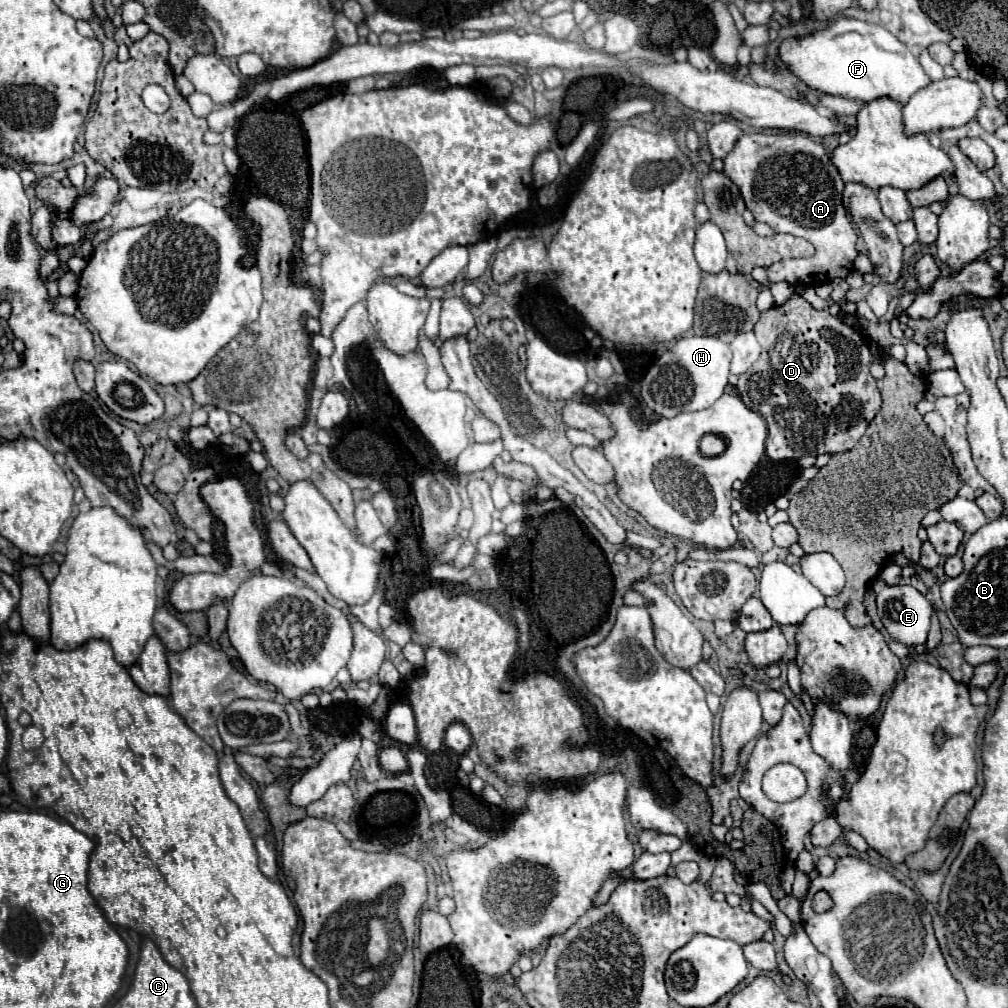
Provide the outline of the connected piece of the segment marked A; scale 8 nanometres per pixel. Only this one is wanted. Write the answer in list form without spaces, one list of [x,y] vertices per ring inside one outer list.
[[[795,132],[791,134],[743,134],[735,148],[725,158],[723,172],[739,186],[741,196],[747,208],[753,212],[755,220],[767,222],[775,232],[801,236],[815,246],[815,254],[811,258],[789,258],[773,262],[769,270],[769,282],[789,282],[793,286],[817,286],[823,282],[833,282],[835,278],[847,278],[853,268],[855,258],[861,254],[857,250],[857,232],[851,226],[847,212],[843,208],[843,180],[833,166],[825,148],[807,134]]]

